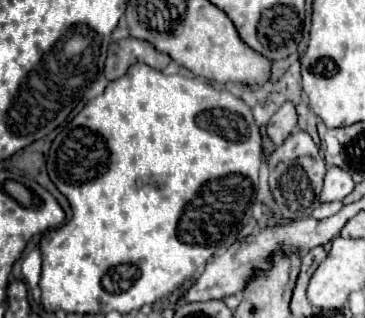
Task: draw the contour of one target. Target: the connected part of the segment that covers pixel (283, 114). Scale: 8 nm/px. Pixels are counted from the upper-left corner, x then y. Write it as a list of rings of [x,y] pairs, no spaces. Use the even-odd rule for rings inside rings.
[[[292,102],[282,104],[266,124],[266,134],[274,142],[274,146],[280,146],[284,138],[290,136],[290,132],[296,128],[296,122],[298,122],[298,116],[296,116],[294,104]]]

